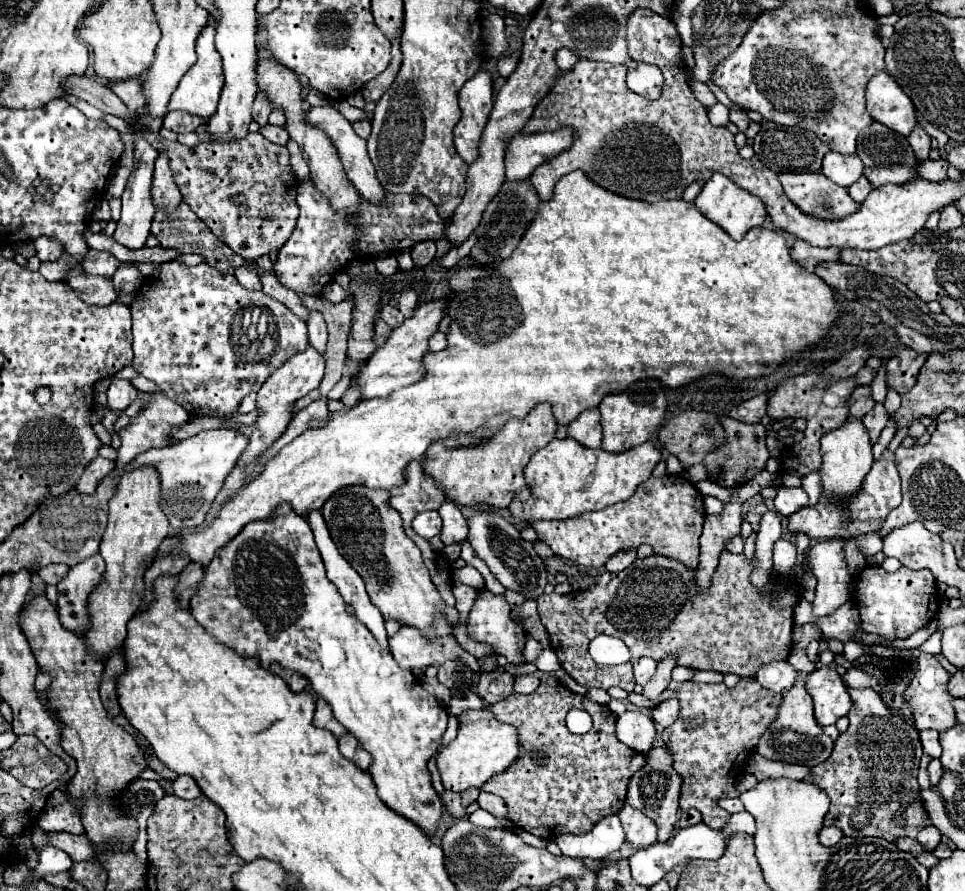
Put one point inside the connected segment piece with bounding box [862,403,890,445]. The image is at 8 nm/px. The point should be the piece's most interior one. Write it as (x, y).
(874, 422)

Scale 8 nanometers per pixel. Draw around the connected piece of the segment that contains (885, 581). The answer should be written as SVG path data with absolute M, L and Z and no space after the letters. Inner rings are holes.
M868 565L864 567L864 573L860 573L854 579L852 601L860 613L860 629L864 629L864 633L876 633L886 641L908 639L938 613L936 581L932 573L926 569L912 571L900 567L898 571L888 573L882 567ZM930 599L932 599L932 607L930 607Z

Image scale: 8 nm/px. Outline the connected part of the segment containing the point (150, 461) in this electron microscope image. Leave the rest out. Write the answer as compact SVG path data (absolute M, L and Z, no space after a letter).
M212 429L198 433L196 437L178 441L168 449L148 449L128 465L128 469L136 469L136 465L152 465L156 467L162 483L160 505L164 515L168 517L174 529L196 527L206 519L210 505L214 503L218 491L224 485L226 475L234 469L240 453L248 445L248 439L232 429Z

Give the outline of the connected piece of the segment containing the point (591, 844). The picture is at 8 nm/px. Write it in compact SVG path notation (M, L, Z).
M608 815L600 823L592 827L590 833L582 835L560 835L554 843L560 847L562 855L566 857L580 857L580 859L606 859L610 853L618 851L626 841L624 829L620 825L618 815Z

